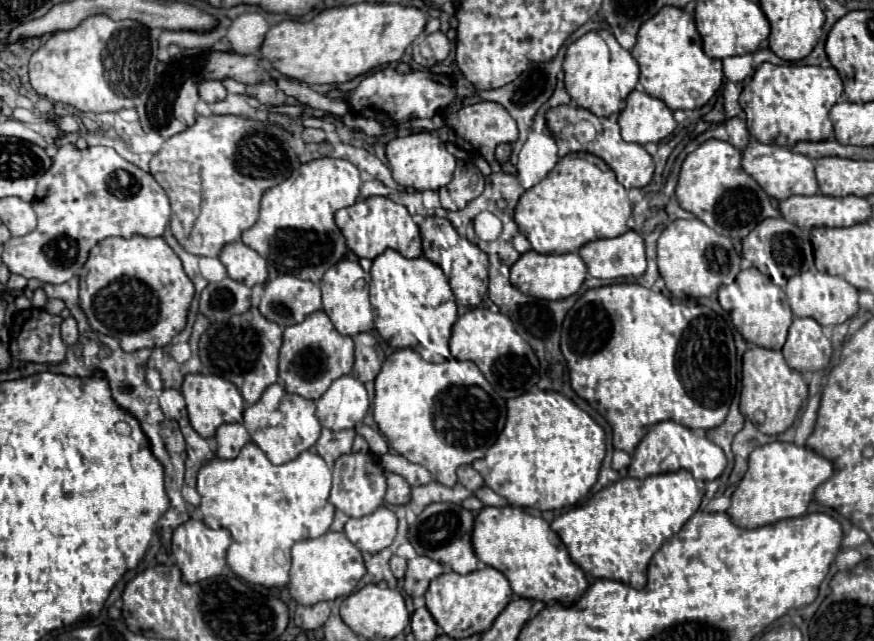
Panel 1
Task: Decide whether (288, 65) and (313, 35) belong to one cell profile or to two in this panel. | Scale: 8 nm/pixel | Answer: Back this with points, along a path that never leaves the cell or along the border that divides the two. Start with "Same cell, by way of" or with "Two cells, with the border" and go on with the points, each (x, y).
Same cell, by way of (306, 53)

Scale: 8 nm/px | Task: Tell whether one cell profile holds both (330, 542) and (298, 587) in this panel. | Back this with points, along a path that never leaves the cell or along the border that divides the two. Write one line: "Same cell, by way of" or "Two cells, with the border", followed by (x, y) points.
Same cell, by way of (313, 566)

